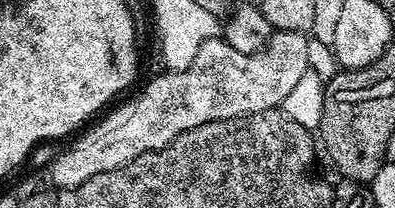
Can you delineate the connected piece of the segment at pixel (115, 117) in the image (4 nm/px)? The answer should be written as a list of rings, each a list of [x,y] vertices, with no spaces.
[[[281,30],[272,33],[266,46],[256,54],[246,54],[233,48],[222,36],[207,39],[197,48],[197,56],[187,68],[168,69],[165,74],[157,75],[140,94],[133,95],[128,102],[120,101],[75,136],[80,138],[72,137],[51,162],[49,173],[53,184],[60,190],[72,190],[77,184],[85,184],[89,176],[97,176],[97,172],[121,168],[145,152],[165,148],[165,144],[189,128],[282,107],[301,76],[309,71],[307,40],[306,33]]]

